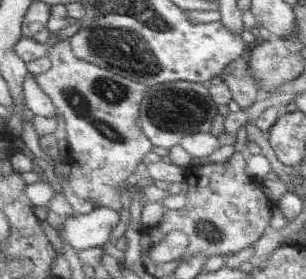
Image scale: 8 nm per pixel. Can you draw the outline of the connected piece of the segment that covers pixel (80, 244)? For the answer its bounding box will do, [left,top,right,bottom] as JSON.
[58,207,119,252]

